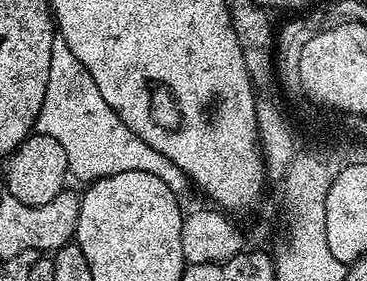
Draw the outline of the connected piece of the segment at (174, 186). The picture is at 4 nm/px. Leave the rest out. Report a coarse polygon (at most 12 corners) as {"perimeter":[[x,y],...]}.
{"perimeter":[[60,38],[34,132],[51,135],[69,175],[156,174],[181,193],[180,166],[100,98]]}

